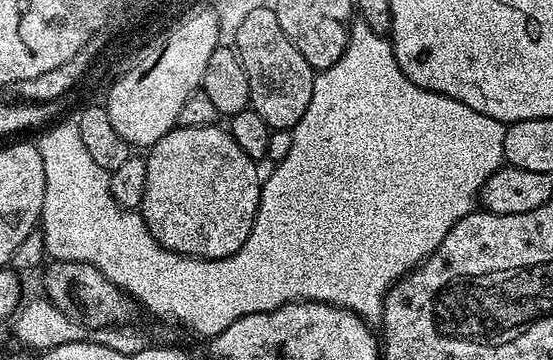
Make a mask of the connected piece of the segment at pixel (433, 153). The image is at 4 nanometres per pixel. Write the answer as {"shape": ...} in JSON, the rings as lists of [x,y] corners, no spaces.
{"shape":[[[358,20],[350,27],[350,42],[344,48],[344,52],[340,56],[340,60],[336,60],[336,64],[332,64],[326,70],[317,71],[314,75],[314,87],[312,88],[312,100],[308,100],[308,109],[304,112],[304,116],[300,116],[300,120],[294,125],[293,130],[290,131],[292,136],[292,148],[288,148],[288,156],[284,156],[284,160],[280,160],[274,167],[274,171],[269,175],[265,175],[262,191],[260,192],[260,204],[256,212],[256,220],[252,224],[252,232],[248,236],[248,240],[244,240],[244,244],[232,256],[227,258],[190,258],[187,254],[177,254],[168,248],[161,246],[152,236],[152,232],[148,232],[146,222],[143,220],[141,213],[138,210],[123,210],[118,205],[118,201],[112,196],[110,191],[110,174],[104,168],[100,168],[100,164],[96,164],[96,160],[92,160],[88,148],[84,148],[84,140],[80,140],[80,128],[77,121],[70,120],[70,122],[59,121],[57,124],[51,125],[49,128],[43,129],[36,138],[36,145],[40,152],[40,160],[44,160],[44,204],[42,205],[42,217],[40,219],[40,231],[43,234],[44,244],[46,245],[46,253],[51,259],[58,259],[60,261],[84,261],[91,262],[100,272],[104,274],[114,285],[118,285],[124,293],[130,295],[135,303],[144,311],[151,310],[154,314],[159,314],[160,317],[175,318],[182,326],[187,326],[190,330],[195,330],[198,334],[207,334],[213,336],[224,332],[224,328],[228,328],[228,324],[232,324],[240,316],[248,316],[249,314],[258,314],[261,310],[275,310],[278,306],[285,306],[287,302],[295,300],[305,300],[308,302],[330,302],[334,306],[342,306],[346,310],[351,310],[352,313],[358,314],[361,318],[367,320],[377,319],[379,317],[382,302],[386,298],[386,292],[404,275],[409,274],[415,266],[426,261],[435,248],[439,246],[444,240],[444,236],[448,236],[450,229],[455,226],[461,218],[468,216],[475,209],[476,199],[482,190],[484,180],[488,180],[488,176],[492,176],[492,172],[496,172],[504,164],[504,132],[506,126],[501,122],[492,120],[492,116],[484,116],[484,112],[476,112],[476,108],[468,108],[468,104],[460,104],[460,100],[452,100],[448,96],[444,96],[440,92],[432,92],[420,88],[416,84],[412,84],[412,80],[408,80],[408,76],[404,76],[404,72],[396,64],[396,56],[394,55],[394,48],[390,45],[389,37],[383,36],[381,33],[373,31],[372,28],[366,26],[366,23]]]}

